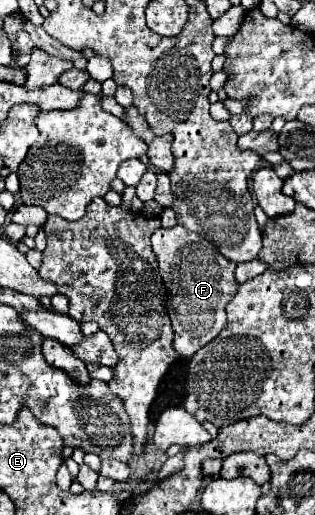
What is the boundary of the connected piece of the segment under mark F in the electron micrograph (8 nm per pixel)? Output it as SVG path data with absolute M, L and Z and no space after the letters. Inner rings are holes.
M176 225L172 229L158 229L152 235L152 249L158 257L158 265L160 265L160 273L166 285L166 309L172 321L172 329L174 329L174 349L180 357L192 357L200 347L208 345L226 325L226 303L234 297L236 289L238 289L238 281L234 279L234 269L236 263L226 259L220 249L216 245L212 245L208 239L204 239L202 235L190 233L184 227Z

